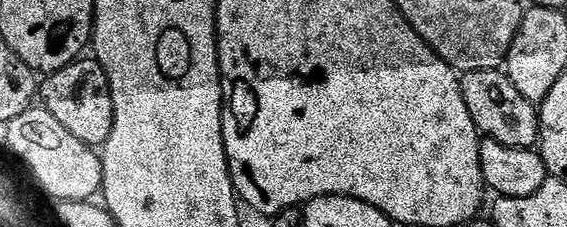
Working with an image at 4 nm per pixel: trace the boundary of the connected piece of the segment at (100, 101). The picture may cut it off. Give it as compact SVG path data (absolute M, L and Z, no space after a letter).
M80 59L61 67L61 71L50 74L44 81L47 82L41 85L42 108L49 110L69 135L77 135L89 146L102 146L113 127L113 95L102 63Z

